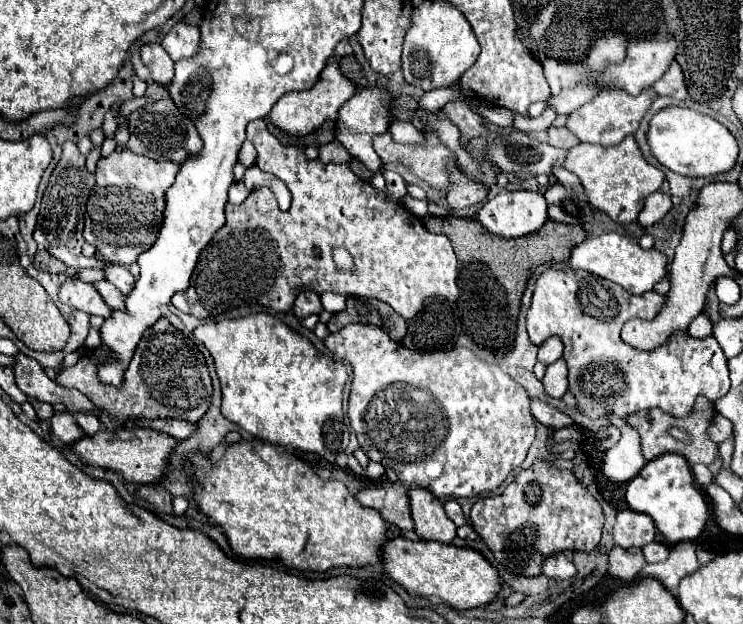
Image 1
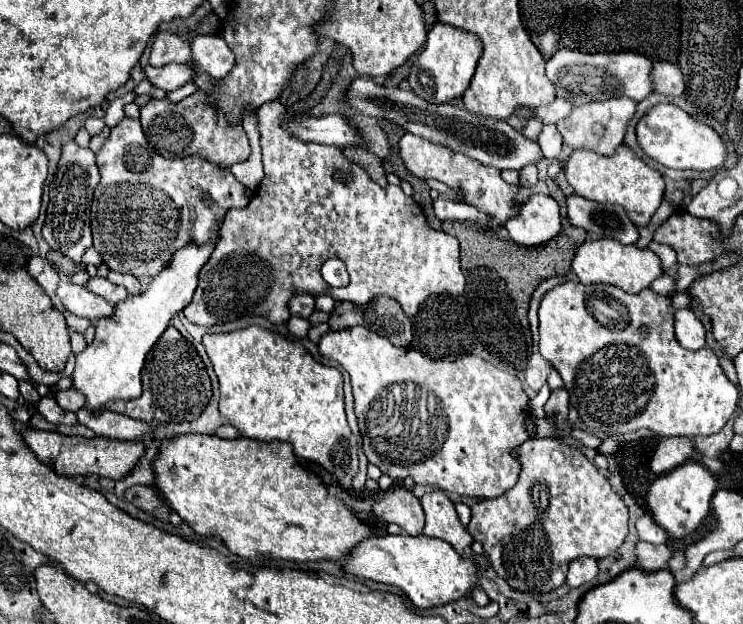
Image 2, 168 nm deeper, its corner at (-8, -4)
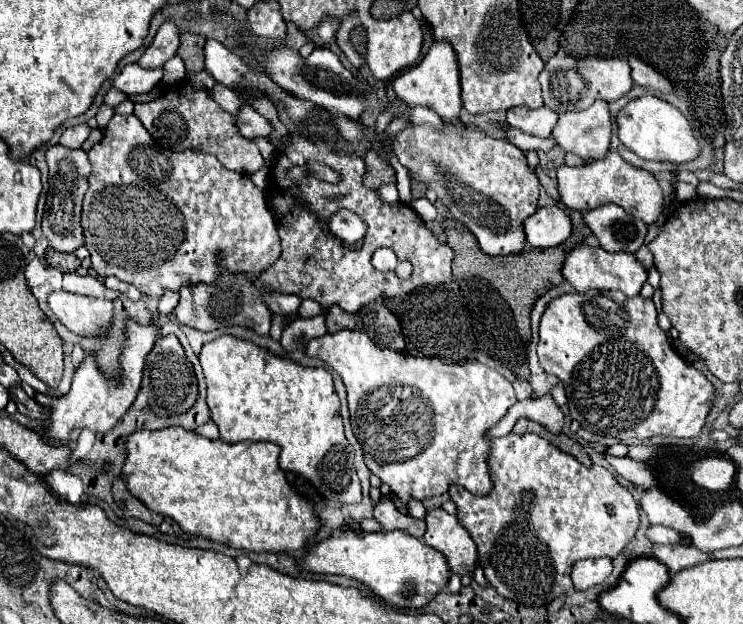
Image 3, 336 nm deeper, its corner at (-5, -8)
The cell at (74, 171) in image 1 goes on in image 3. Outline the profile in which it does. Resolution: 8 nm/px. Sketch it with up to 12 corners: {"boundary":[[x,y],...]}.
{"boundary":[[85,150],[45,152],[49,192],[43,234],[57,252],[85,244]]}

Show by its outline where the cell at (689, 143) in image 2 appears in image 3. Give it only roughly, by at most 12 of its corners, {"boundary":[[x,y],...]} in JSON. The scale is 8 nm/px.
{"boundary":[[657,96],[629,102],[619,140],[645,160],[701,154],[687,118]]}

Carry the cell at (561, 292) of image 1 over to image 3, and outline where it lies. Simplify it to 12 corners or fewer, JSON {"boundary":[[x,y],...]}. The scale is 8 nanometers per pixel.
{"boundary":[[563,294],[537,356],[571,418],[695,438],[717,398],[655,304]]}

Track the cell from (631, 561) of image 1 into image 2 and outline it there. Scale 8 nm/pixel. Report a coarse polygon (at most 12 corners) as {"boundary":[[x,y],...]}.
{"boundary":[[638,542],[636,566],[648,572],[668,566],[666,544]]}

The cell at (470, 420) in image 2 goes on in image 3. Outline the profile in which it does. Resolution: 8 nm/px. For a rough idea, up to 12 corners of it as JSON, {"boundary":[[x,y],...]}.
{"boundary":[[307,356],[343,378],[365,464],[403,502],[493,490],[485,434],[517,402],[481,362]]}

